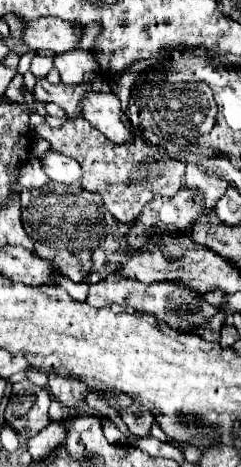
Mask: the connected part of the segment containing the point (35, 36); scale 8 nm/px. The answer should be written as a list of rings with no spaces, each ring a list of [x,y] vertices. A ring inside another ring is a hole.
[[[19,17],[19,21],[23,23],[23,31],[21,31],[21,41],[29,47],[29,49],[51,49],[57,55],[65,53],[65,51],[73,51],[75,43],[81,37],[81,29],[77,25],[65,23],[61,19],[23,19]]]

